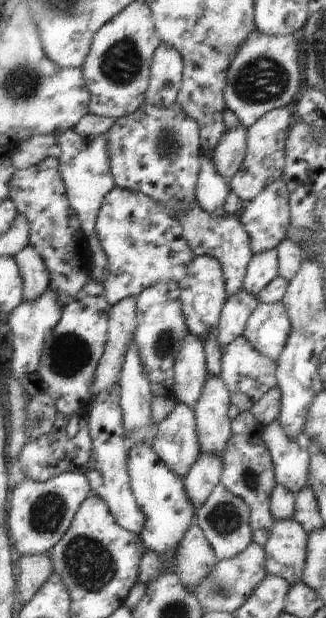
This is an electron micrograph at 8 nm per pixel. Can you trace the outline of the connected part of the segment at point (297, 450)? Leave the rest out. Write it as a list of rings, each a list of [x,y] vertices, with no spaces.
[[[279,420],[264,426],[263,443],[273,461],[275,483],[291,493],[299,493],[306,486],[309,473],[309,453],[305,440],[291,439],[283,431]]]

